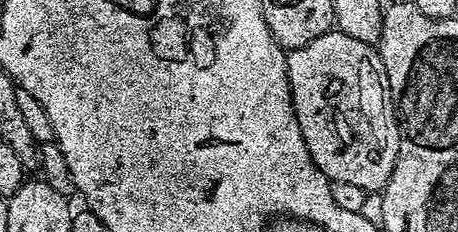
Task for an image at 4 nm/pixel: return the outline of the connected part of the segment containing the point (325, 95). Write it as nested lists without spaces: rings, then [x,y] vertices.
[[[333,31],[318,35],[318,39],[306,43],[301,49],[291,50],[287,58],[294,115],[298,119],[302,139],[306,139],[312,162],[328,176],[329,181],[351,183],[354,187],[362,187],[362,191],[369,195],[379,194],[394,171],[400,142],[400,127],[396,124],[396,110],[390,107],[390,97],[386,92],[379,48],[362,43],[362,39],[350,39],[350,35]]]

